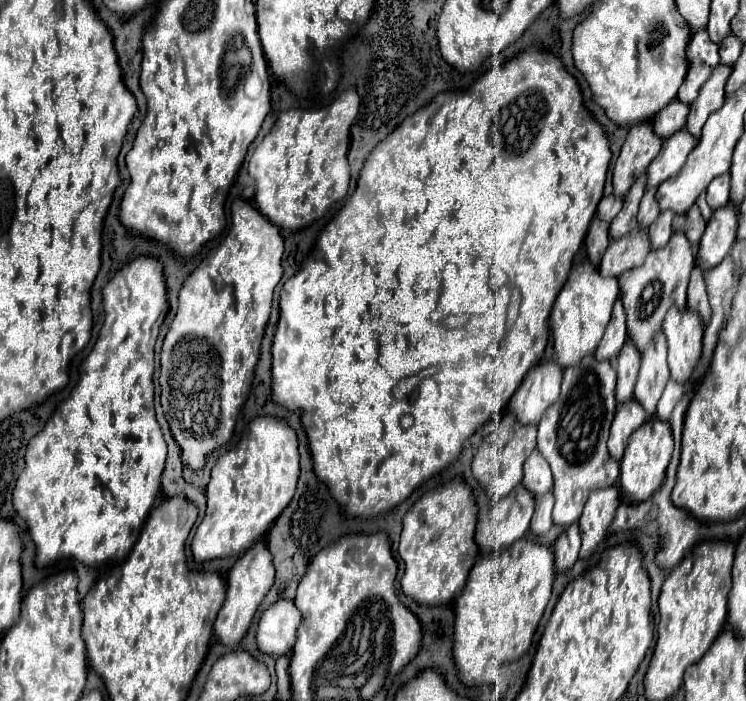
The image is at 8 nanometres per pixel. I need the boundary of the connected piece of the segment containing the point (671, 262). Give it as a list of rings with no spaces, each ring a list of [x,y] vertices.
[[[675,232],[673,238],[667,242],[667,246],[659,250],[651,250],[645,264],[627,270],[619,278],[621,286],[621,302],[627,312],[627,332],[629,340],[637,346],[639,352],[647,348],[647,344],[653,340],[653,336],[661,330],[663,318],[669,308],[687,308],[687,284],[689,274],[693,270],[695,254],[691,248],[691,242],[685,238],[683,232]]]

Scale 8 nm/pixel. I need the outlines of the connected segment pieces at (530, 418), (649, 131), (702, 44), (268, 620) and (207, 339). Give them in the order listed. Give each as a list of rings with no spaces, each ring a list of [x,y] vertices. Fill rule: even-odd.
[[[555,360],[541,362],[533,366],[513,398],[509,400],[509,410],[515,414],[519,424],[533,424],[543,418],[545,410],[559,398],[563,368]]]
[[[647,122],[629,130],[613,168],[613,186],[617,198],[623,198],[633,182],[647,170],[647,166],[659,154],[661,144],[663,140],[653,132],[653,126]]]
[[[699,30],[691,36],[687,46],[687,60],[689,60],[689,72],[683,86],[679,88],[677,98],[685,104],[691,104],[697,98],[709,74],[713,72],[707,68],[715,68],[719,64],[719,46],[709,40],[707,30]]]
[[[277,600],[271,604],[257,626],[257,646],[263,654],[287,656],[293,650],[297,638],[297,626],[301,614],[293,600]]]
[[[235,200],[231,206],[231,230],[223,244],[189,274],[183,288],[179,290],[179,310],[161,348],[159,388],[161,406],[165,410],[173,438],[181,448],[181,460],[191,470],[201,470],[211,452],[229,442],[233,436],[237,414],[247,400],[255,376],[261,338],[271,316],[273,292],[283,276],[281,256],[281,230],[273,226],[253,204]]]

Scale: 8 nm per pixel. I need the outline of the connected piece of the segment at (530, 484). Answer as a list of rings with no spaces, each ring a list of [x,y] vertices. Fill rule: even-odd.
[[[533,450],[523,466],[523,482],[521,482],[535,498],[553,490],[553,474],[545,458],[539,450]]]

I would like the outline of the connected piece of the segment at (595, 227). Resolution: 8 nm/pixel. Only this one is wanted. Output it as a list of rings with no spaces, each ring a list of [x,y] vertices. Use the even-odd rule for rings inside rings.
[[[595,218],[591,222],[591,228],[589,228],[587,238],[585,238],[587,254],[589,254],[589,260],[593,262],[593,266],[599,266],[601,254],[605,254],[607,244],[609,244],[609,224],[605,224],[599,218]]]

